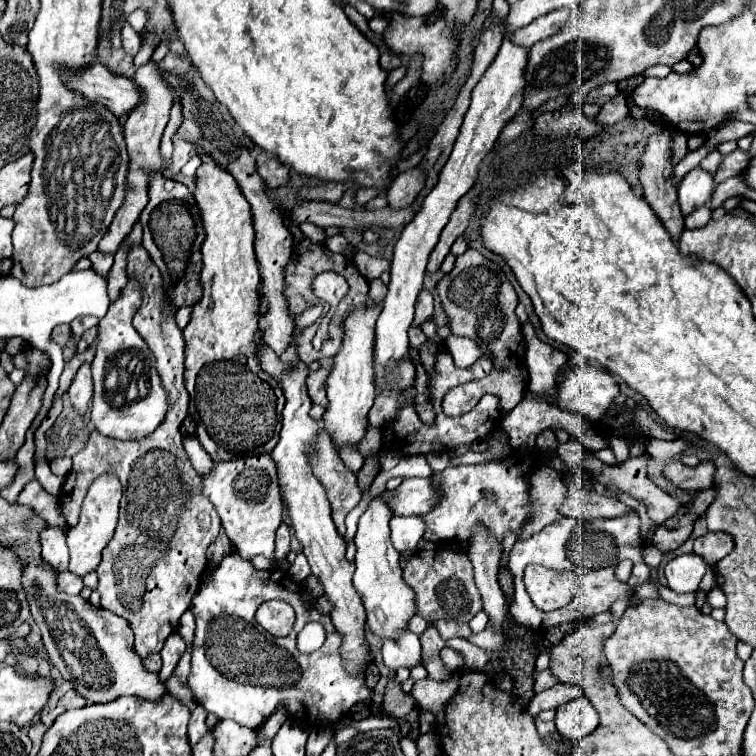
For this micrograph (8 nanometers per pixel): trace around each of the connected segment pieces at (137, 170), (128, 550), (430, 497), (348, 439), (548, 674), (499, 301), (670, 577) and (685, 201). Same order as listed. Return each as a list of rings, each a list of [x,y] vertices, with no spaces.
[[[154,59],[146,61],[142,67],[138,67],[136,75],[134,75],[134,83],[142,95],[142,101],[138,103],[138,107],[134,107],[128,113],[128,121],[124,125],[124,141],[128,147],[128,155],[130,155],[130,167],[128,167],[128,185],[130,191],[126,193],[126,201],[120,207],[120,211],[116,213],[108,233],[102,237],[102,241],[98,243],[98,251],[100,253],[110,253],[114,255],[118,251],[118,245],[122,243],[122,239],[130,233],[132,225],[138,221],[142,209],[148,203],[148,169],[156,169],[162,171],[162,157],[160,157],[160,139],[162,133],[166,129],[168,123],[168,113],[172,107],[172,91],[170,91],[170,83],[164,79],[158,63]]]
[[[134,245],[128,253],[128,277],[142,279],[140,283],[142,283],[142,295],[144,295],[142,305],[144,307],[140,307],[138,313],[134,315],[134,329],[144,337],[144,341],[148,343],[148,347],[152,349],[152,353],[156,357],[156,369],[160,373],[164,389],[168,391],[170,407],[168,407],[164,423],[152,435],[138,439],[138,441],[110,439],[110,437],[100,435],[94,429],[90,433],[86,447],[72,457],[72,469],[64,479],[58,499],[60,499],[66,519],[70,519],[70,511],[76,509],[76,505],[82,505],[84,493],[92,485],[94,477],[102,475],[102,471],[112,471],[114,475],[118,475],[122,489],[126,489],[116,533],[114,533],[112,541],[106,545],[102,561],[96,569],[98,593],[100,593],[100,605],[104,609],[112,611],[112,595],[114,595],[114,599],[118,599],[120,607],[126,609],[126,613],[118,613],[118,615],[124,615],[124,619],[130,623],[130,627],[134,631],[134,651],[140,655],[140,659],[146,659],[150,653],[160,653],[164,639],[178,628],[182,613],[190,607],[194,593],[200,589],[200,577],[208,565],[206,547],[216,539],[216,535],[220,531],[220,517],[216,515],[216,509],[212,507],[212,503],[208,503],[208,499],[202,495],[202,477],[194,471],[194,467],[184,451],[184,445],[182,445],[180,425],[186,417],[186,409],[188,409],[188,401],[190,401],[190,395],[184,387],[184,335],[176,325],[174,307],[166,305],[168,293],[164,289],[162,275],[158,271],[158,267],[154,267],[148,251],[142,245]]]
[[[410,477],[398,489],[384,491],[384,497],[394,515],[426,515],[442,499],[442,493],[430,477]]]
[[[368,303],[366,307],[362,307],[360,311],[352,313],[346,319],[346,325],[344,325],[346,337],[344,337],[342,349],[334,357],[334,367],[332,367],[332,373],[326,381],[328,407],[324,411],[322,423],[324,423],[324,431],[328,431],[336,449],[342,449],[342,447],[356,449],[368,429],[366,415],[374,403],[372,343],[374,343],[374,325],[376,325],[380,311],[382,311],[382,307]]]
[[[542,671],[542,673],[534,673],[534,693],[542,693],[554,685],[558,685],[560,681],[552,675],[552,671]]]
[[[470,247],[464,255],[456,257],[454,271],[450,271],[438,281],[436,293],[442,301],[444,313],[448,315],[452,333],[476,341],[478,347],[484,349],[484,357],[492,357],[492,365],[494,365],[490,377],[451,389],[442,401],[444,413],[450,417],[460,417],[473,409],[484,393],[498,395],[502,411],[506,413],[512,411],[524,399],[528,373],[524,363],[524,355],[526,355],[524,337],[514,313],[518,297],[508,277],[494,261],[490,261],[480,251]]]
[[[688,553],[688,555],[680,555],[668,561],[664,575],[668,581],[668,587],[676,593],[696,593],[700,587],[702,577],[712,571],[712,567],[708,567],[708,563],[704,563],[704,559],[700,559],[700,555],[696,553]]]
[[[694,167],[678,187],[678,203],[682,215],[690,215],[698,207],[706,205],[714,193],[712,175],[700,167]]]

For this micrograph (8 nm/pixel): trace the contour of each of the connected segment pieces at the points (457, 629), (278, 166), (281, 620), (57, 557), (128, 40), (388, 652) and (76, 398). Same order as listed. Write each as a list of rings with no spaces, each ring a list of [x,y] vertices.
[[[436,621],[436,627],[440,631],[440,635],[444,639],[452,639],[452,637],[462,637],[462,639],[468,639],[472,635],[468,623],[456,623],[456,621]]]
[[[260,153],[256,157],[256,165],[258,165],[258,173],[260,173],[260,177],[268,189],[282,187],[290,181],[288,167],[284,167],[276,157],[272,157],[268,153]]]
[[[268,603],[268,607],[258,609],[256,619],[272,635],[288,635],[296,621],[294,611],[288,603]]]
[[[42,529],[40,531],[40,545],[42,545],[42,559],[50,563],[56,571],[68,569],[68,545],[66,533],[62,529]]]
[[[126,25],[122,29],[122,43],[124,43],[124,49],[128,51],[128,55],[136,55],[140,51],[140,33],[134,31],[130,25]]]
[[[402,631],[396,639],[382,639],[382,657],[388,669],[412,667],[420,663],[420,641],[412,631]]]
[[[82,363],[80,369],[76,371],[72,385],[68,389],[70,401],[74,405],[74,409],[84,415],[88,409],[88,403],[92,399],[92,375],[90,375],[90,363]]]

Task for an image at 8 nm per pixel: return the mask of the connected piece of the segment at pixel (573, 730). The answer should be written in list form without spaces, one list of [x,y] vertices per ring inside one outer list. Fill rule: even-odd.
[[[580,695],[556,709],[558,733],[568,741],[580,741],[598,727],[598,711],[586,695]]]

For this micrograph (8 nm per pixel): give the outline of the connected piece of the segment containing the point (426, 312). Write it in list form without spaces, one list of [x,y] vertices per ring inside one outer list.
[[[422,289],[420,295],[418,295],[418,301],[416,301],[416,317],[414,317],[414,327],[422,327],[424,321],[428,321],[432,317],[432,293]]]

